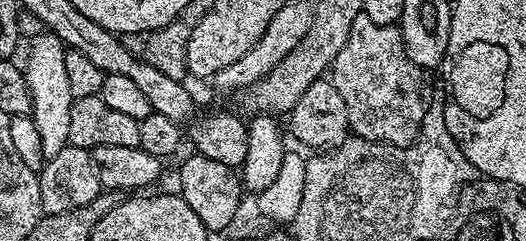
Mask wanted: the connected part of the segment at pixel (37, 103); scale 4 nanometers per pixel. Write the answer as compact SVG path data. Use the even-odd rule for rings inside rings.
M44 31L32 43L28 59L24 62L24 78L30 87L32 111L31 118L35 122L40 136L41 151L44 159L50 160L68 145L70 135L70 107L73 95L66 73L66 47L56 36Z

